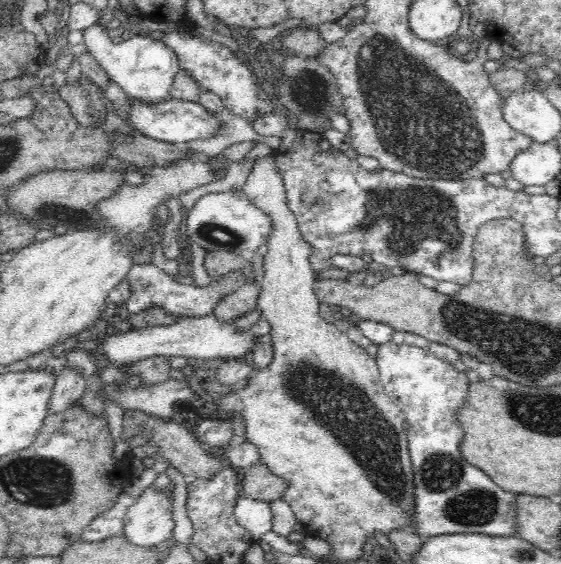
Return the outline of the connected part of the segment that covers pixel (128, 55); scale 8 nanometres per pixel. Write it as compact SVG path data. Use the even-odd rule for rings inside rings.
M99 23L83 30L83 43L90 54L102 66L109 78L119 84L130 99L144 103L157 103L172 99L169 93L175 73L181 71L175 50L166 46L160 39L134 35L119 44L112 41L108 30Z

